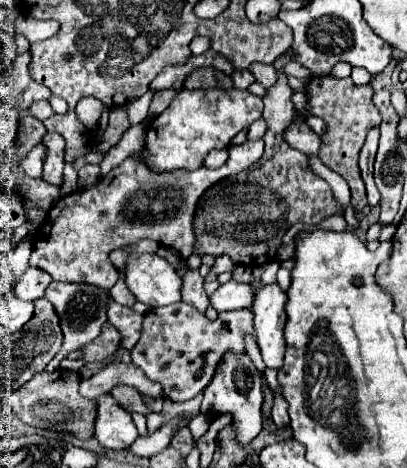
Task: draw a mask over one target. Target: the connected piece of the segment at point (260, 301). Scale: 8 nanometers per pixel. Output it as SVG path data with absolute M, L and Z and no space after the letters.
M268 284L256 292L256 300L252 306L256 342L260 346L264 364L276 370L282 366L286 350L286 340L284 340L286 302L288 302L286 292L280 290L278 284Z

